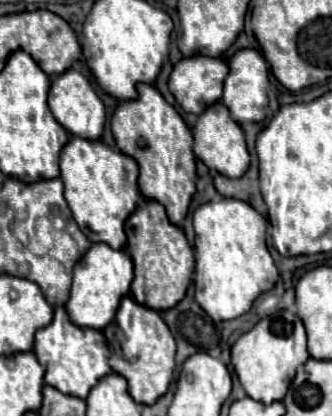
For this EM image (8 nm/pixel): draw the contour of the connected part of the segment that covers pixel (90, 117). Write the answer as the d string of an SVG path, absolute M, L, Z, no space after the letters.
M67 70L53 80L53 86L49 92L49 108L55 116L55 120L59 120L59 124L63 128L67 128L67 132L71 132L73 136L79 136L85 140L99 140L101 138L103 126L105 126L105 106L81 72Z

